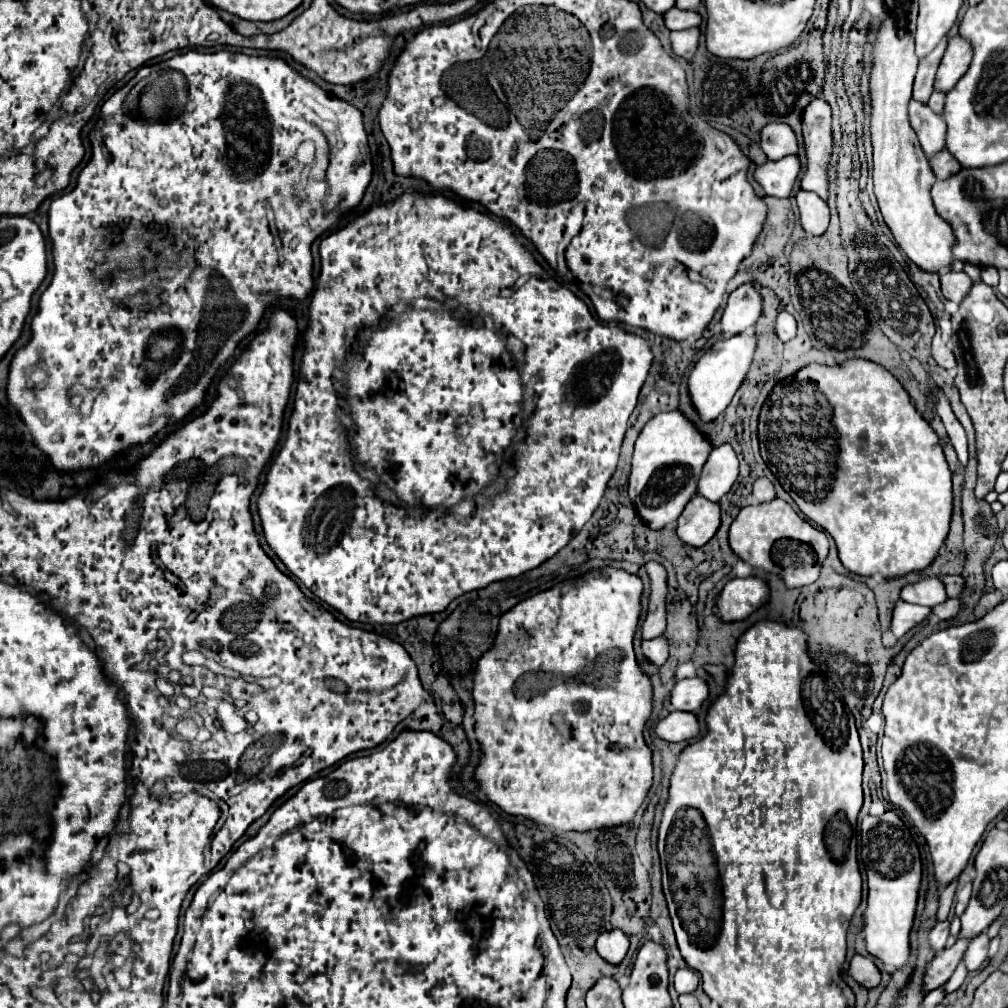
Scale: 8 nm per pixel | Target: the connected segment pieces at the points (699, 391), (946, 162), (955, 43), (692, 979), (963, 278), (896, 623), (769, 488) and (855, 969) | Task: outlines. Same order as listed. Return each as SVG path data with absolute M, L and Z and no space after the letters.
M752 334L750 336L732 336L732 338L718 340L696 362L696 366L692 368L692 372L688 376L688 394L690 394L690 402L692 402L694 410L698 412L700 420L712 422L726 410L726 406L730 404L732 396L740 388L740 384L750 368L754 348L756 348L756 338Z
M940 150L940 152L936 152L930 158L930 168L932 168L932 172L934 172L936 178L942 178L944 180L944 178L956 174L962 166L956 164L956 158L948 150Z
M962 36L950 38L944 58L940 62L938 74L936 74L934 88L944 90L944 92L952 90L956 82L966 74L970 62L972 62L972 44Z
M684 968L684 970L678 970L676 976L674 976L674 988L678 994L686 994L686 992L694 992L696 986L698 986L700 978L694 970L690 968Z
M946 272L940 276L940 282L942 282L944 298L956 304L968 294L968 288L972 286L972 280L964 272Z
M898 600L892 612L892 634L896 638L902 638L910 628L918 626L932 610L926 606L918 606L918 604L908 604L904 600Z
M758 478L754 482L754 502L770 502L772 498L776 498L776 490L774 484L768 478Z
M858 954L850 960L848 976L852 976L858 984L862 984L868 990L880 984L880 970L874 966L872 960L868 960L864 956L858 956Z

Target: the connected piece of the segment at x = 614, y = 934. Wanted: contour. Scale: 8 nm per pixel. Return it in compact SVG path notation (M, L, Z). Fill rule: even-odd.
M622 930L602 932L596 940L596 952L610 964L620 964L628 952L628 936Z

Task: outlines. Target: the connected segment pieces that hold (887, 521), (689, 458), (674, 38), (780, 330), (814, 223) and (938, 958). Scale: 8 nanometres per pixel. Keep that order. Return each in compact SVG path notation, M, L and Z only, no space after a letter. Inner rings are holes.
M852 358L836 366L808 364L798 372L800 376L808 376L808 380L816 380L820 392L828 396L828 404L832 404L832 424L836 424L836 432L840 432L840 456L836 456L836 476L832 476L832 488L828 488L824 500L808 500L808 496L800 496L796 488L792 488L792 500L836 540L840 560L850 572L860 576L880 572L884 578L892 578L924 570L944 544L952 514L952 474L936 432L932 432L930 424L916 412L902 384L880 364Z
M678 410L662 412L644 426L634 446L628 480L630 502L644 524L652 530L662 530L678 520L684 506L696 494L696 476L700 476L710 450L710 442Z
M688 28L688 30L680 30L680 32L670 32L670 46L672 52L684 60L692 60L692 56L696 54L698 48L698 40L700 40L700 30L698 28Z
M780 312L774 322L774 332L782 342L788 342L796 336L796 320L788 312Z
M800 190L796 194L796 202L800 208L800 222L806 234L810 236L820 236L828 228L830 220L830 210L822 198L818 198L812 192Z
M958 938L952 948L946 948L934 956L934 960L926 966L924 976L922 976L922 994L928 994L934 988L940 988L948 982L948 978L952 976L952 972L958 966L958 962L962 960L966 946L968 946L968 940Z

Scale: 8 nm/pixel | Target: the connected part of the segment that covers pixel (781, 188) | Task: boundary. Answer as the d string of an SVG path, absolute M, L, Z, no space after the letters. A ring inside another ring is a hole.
M784 156L780 160L768 160L754 170L754 180L764 188L766 196L788 198L792 184L800 172L796 156Z

